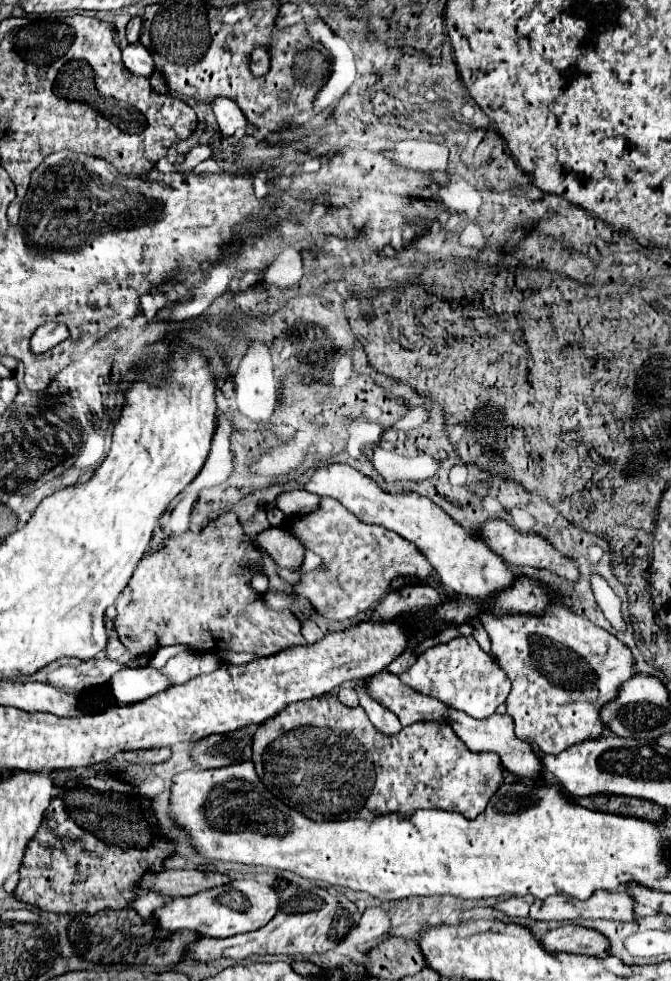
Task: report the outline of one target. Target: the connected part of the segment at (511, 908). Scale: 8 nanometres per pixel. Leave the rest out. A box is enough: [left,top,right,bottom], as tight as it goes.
[495,894,535,916]

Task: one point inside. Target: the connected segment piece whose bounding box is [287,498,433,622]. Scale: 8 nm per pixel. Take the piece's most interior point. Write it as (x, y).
(359, 560)

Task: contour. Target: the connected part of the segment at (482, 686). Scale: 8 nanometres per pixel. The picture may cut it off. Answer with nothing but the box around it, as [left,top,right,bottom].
[399,636,511,718]

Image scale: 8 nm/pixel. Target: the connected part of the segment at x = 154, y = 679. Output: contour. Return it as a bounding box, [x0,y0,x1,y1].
[109,668,171,706]

